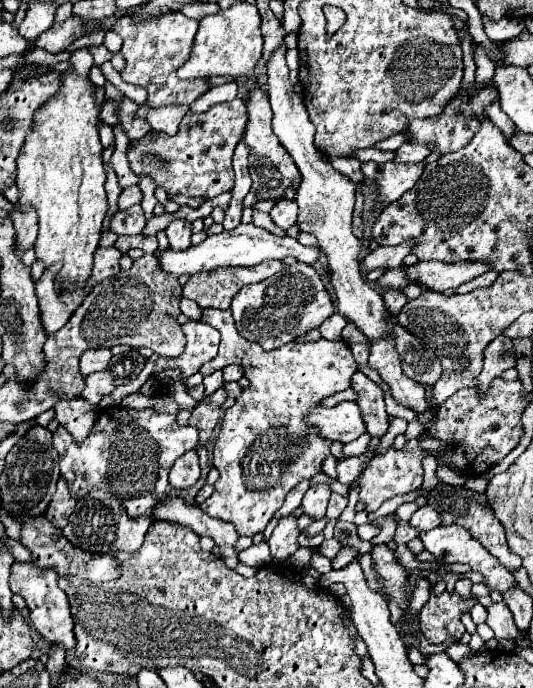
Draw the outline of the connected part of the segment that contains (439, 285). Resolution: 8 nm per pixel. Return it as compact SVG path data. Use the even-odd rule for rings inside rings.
M424 261L408 267L408 277L414 283L424 285L430 291L448 291L458 289L462 283L472 281L474 277L490 271L488 263L438 263L438 261Z

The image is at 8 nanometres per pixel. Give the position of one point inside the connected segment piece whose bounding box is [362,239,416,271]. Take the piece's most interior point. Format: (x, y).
(389, 257)

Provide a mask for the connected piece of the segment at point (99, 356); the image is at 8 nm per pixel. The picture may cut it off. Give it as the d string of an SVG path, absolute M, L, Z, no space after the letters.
M88 349L82 357L80 357L80 371L82 375L90 375L96 371L104 371L110 363L110 349Z

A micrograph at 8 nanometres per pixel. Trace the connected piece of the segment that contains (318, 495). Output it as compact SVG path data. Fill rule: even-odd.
M316 483L312 485L304 499L302 499L302 507L304 507L304 513L310 515L312 519L324 519L326 515L326 505L328 505L328 499L330 499L330 487L326 483Z

